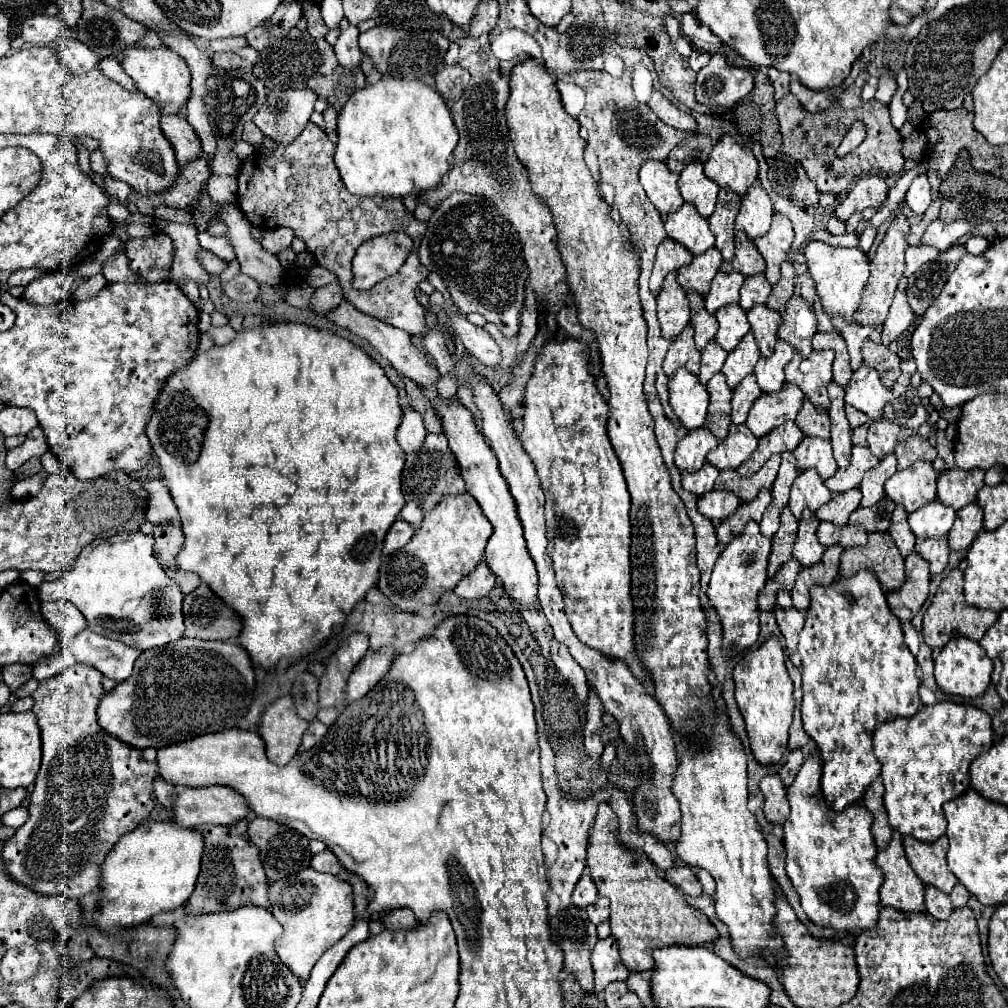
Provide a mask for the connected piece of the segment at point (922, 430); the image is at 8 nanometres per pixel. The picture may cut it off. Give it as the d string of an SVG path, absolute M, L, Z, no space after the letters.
M880 419L880 421L872 421L868 427L868 447L878 459L882 459L886 453L894 451L896 443L902 443L904 439L916 434L929 438L931 432L932 427L929 423L922 424L918 429L902 429L892 421Z

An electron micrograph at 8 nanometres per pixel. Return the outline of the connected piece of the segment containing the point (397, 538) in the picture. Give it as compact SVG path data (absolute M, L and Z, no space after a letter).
M400 519L394 521L394 525L392 525L392 527L388 529L388 533L386 533L382 553L384 553L384 555L390 555L390 553L402 549L412 535L414 535L414 529L412 529L406 521L400 521Z

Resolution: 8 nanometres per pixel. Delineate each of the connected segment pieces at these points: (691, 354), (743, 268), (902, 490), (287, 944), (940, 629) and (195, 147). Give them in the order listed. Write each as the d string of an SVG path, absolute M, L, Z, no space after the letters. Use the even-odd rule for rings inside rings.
M690 323L684 327L684 331L672 339L672 345L666 353L664 359L664 373L670 377L678 367L686 367L690 373L698 375L700 369L700 351L694 347L694 329L690 327Z
M738 231L736 233L736 253L734 253L734 259L728 261L728 267L732 271L740 271L744 277L748 277L754 273L762 273L766 269L766 261L760 255L760 251L756 249L754 241Z
M930 461L914 463L904 471L896 471L884 485L886 497L894 503L902 503L908 513L920 509L928 501L936 499L936 479L938 473L934 471Z
M308 867L294 877L270 883L270 913L284 927L284 933L280 939L276 939L274 949L280 961L304 985L320 955L336 941L340 941L354 925L352 887L338 877L318 873L312 867ZM308 887L314 887L310 899L308 899Z
M952 569L948 573L948 577L940 583L932 605L926 609L924 613L924 627L922 627L922 637L924 643L928 647L938 647L942 649L950 639L954 637L968 637L978 641L980 637L984 637L986 629L990 625L994 625L994 621L998 619L996 611L988 611L988 609L976 609L972 605L968 605L964 601L964 593L962 593L962 571L960 569Z
M162 115L160 127L164 131L164 137L174 147L174 155L176 155L178 165L186 165L190 159L196 159L202 153L200 141L184 117Z

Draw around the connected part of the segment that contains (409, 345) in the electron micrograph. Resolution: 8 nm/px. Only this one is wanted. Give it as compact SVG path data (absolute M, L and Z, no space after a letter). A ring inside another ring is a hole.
M342 301L334 311L330 311L330 313L328 313L328 319L334 321L336 325L346 327L346 329L350 329L352 333L368 339L370 345L372 345L376 351L380 351L380 355L384 355L384 357L392 363L392 367L396 369L398 375L416 381L416 383L418 383L420 387L424 387L424 389L432 387L432 385L438 381L440 373L438 373L436 367L426 359L426 355L412 343L412 337L410 337L406 331L400 331L400 329L396 329L396 327L380 321L380 319L374 319L374 317L370 317L370 315L360 313L360 311L358 311L356 307L352 307L352 303L348 303L348 301Z

